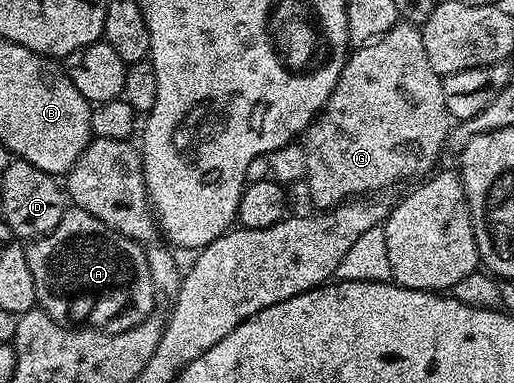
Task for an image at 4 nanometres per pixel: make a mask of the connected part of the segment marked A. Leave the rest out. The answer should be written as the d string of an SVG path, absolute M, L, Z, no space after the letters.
M75 206L69 207L62 214L62 222L58 222L50 234L40 236L27 245L24 257L34 282L36 304L59 324L87 326L98 332L130 330L153 315L155 308L152 307L158 300L144 251L137 241L110 230L106 222L98 222L94 214Z

